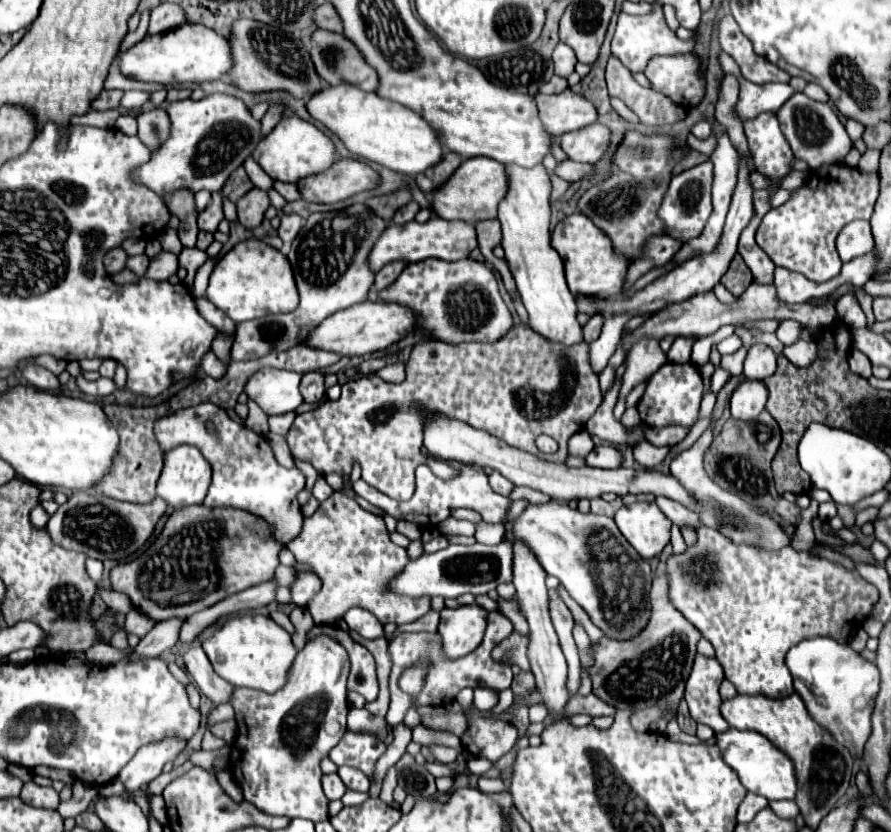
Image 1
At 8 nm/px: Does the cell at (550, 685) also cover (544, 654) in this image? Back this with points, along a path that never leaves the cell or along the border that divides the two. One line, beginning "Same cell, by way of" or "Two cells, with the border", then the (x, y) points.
Same cell, by way of (553, 670)

